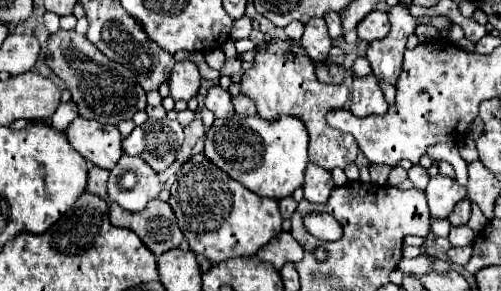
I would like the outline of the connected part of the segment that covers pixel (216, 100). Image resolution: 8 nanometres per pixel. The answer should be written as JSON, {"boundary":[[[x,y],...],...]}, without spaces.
{"boundary":[[[213,85],[205,97],[205,107],[209,111],[213,111],[213,115],[217,119],[225,119],[233,113],[233,105],[231,105],[231,95],[221,89],[219,85]]]}

